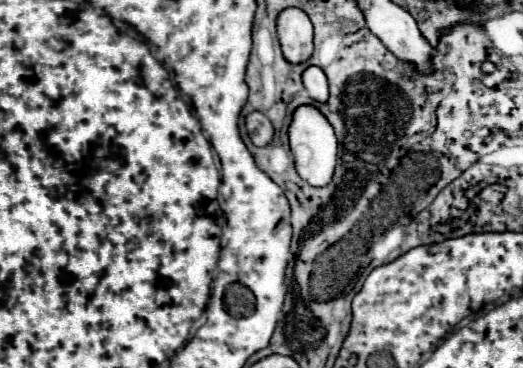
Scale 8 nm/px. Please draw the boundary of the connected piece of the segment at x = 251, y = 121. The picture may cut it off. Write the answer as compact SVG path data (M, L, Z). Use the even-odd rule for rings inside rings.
M252 112L246 116L246 130L256 146L266 146L272 140L272 124L262 112Z

